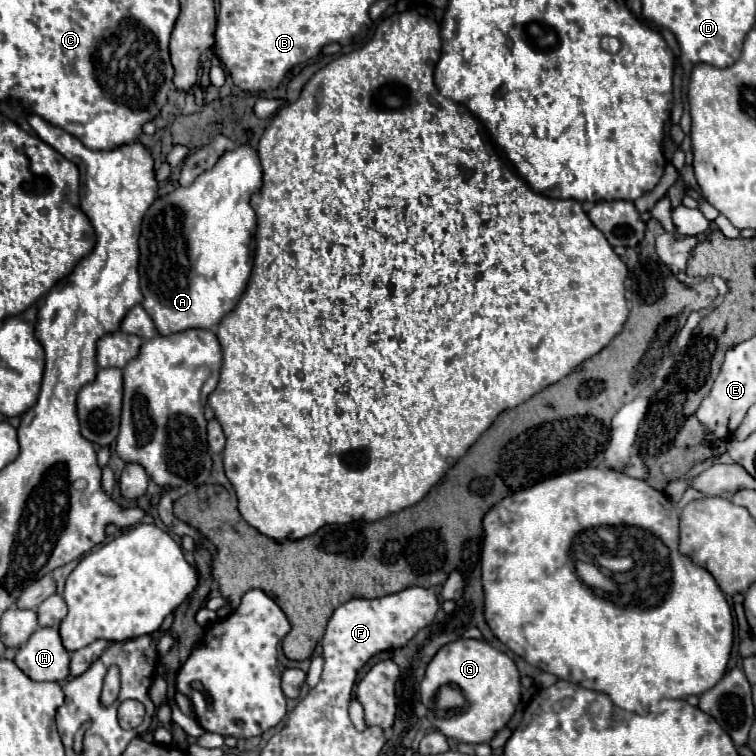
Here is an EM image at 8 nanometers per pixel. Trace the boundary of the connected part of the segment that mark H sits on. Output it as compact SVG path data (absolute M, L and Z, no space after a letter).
M38 628L30 640L18 648L16 666L32 680L64 680L70 670L70 652L64 648L58 628Z

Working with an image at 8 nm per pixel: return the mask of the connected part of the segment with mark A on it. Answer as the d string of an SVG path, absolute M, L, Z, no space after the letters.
M240 144L234 150L228 150L222 154L222 158L216 162L216 166L204 174L200 174L190 186L180 186L174 192L166 194L166 196L158 196L154 200L154 204L148 208L148 212L144 214L142 220L142 230L140 230L140 288L144 294L144 302L142 306L146 306L146 312L150 314L150 318L154 318L154 324L158 328L160 334L166 334L166 330L186 330L186 326L202 326L202 328L214 328L224 316L226 310L230 310L230 306L234 306L234 302L238 302L238 298L242 296L242 290L246 288L246 282L250 278L250 270L252 270L252 262L254 262L254 232L256 232L256 214L250 206L250 198L252 194L260 192L262 188L262 166L258 160L258 152L248 146L248 144Z

